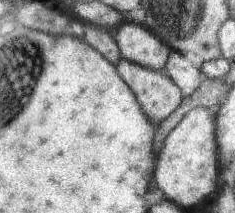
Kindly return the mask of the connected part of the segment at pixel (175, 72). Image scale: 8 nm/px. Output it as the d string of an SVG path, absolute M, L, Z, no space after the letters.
M176 51L172 52L172 56L169 56L168 62L164 64L164 71L185 96L190 96L200 86L204 74L203 70L194 67L192 62Z

